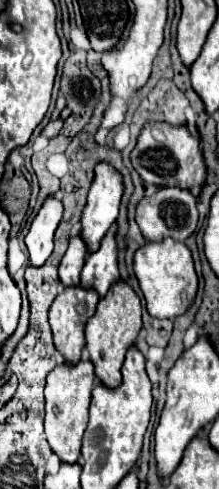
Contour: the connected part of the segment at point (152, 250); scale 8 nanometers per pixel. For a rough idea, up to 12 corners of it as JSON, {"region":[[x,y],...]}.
{"region":[[174,239],[134,253],[134,275],[156,319],[196,297],[190,249]]}

